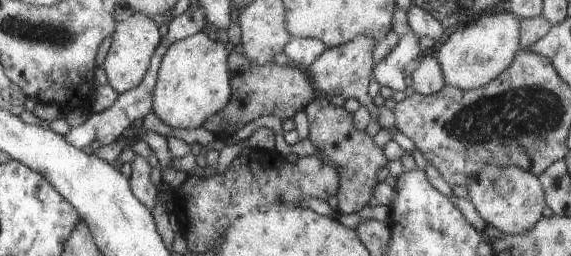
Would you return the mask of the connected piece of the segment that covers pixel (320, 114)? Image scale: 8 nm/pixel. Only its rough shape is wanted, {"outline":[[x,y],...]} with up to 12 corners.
{"outline":[[323,95],[307,138],[338,171],[338,214],[368,202],[386,157]]}

